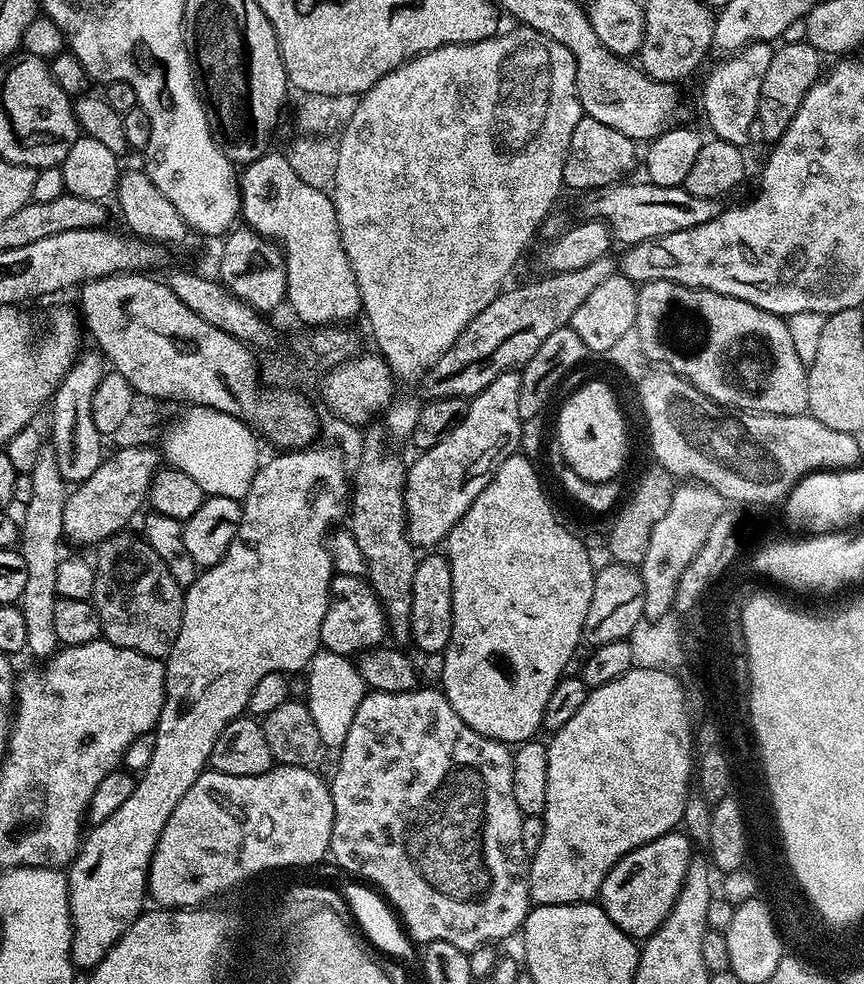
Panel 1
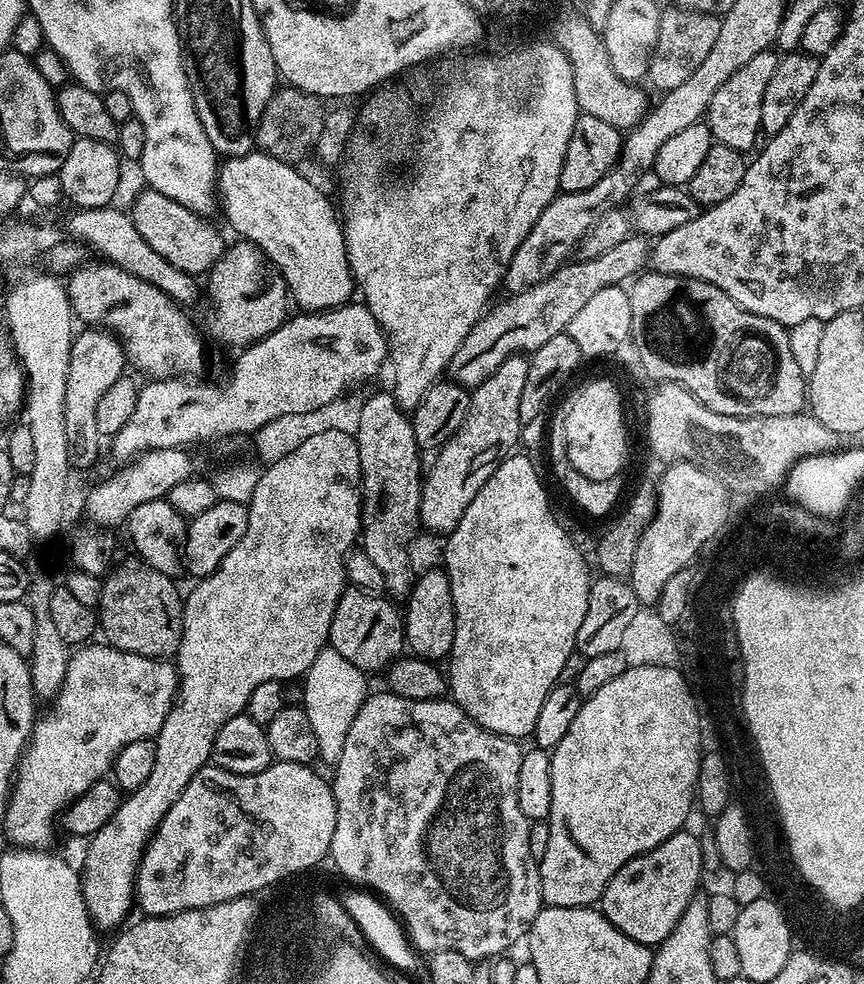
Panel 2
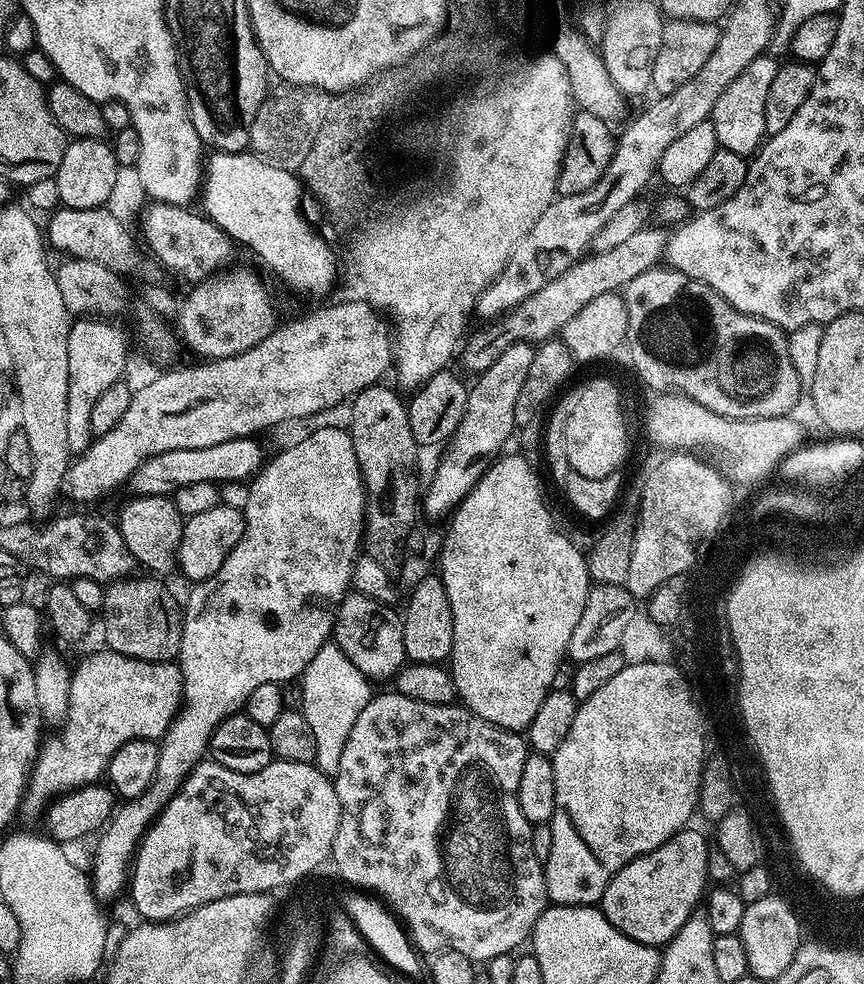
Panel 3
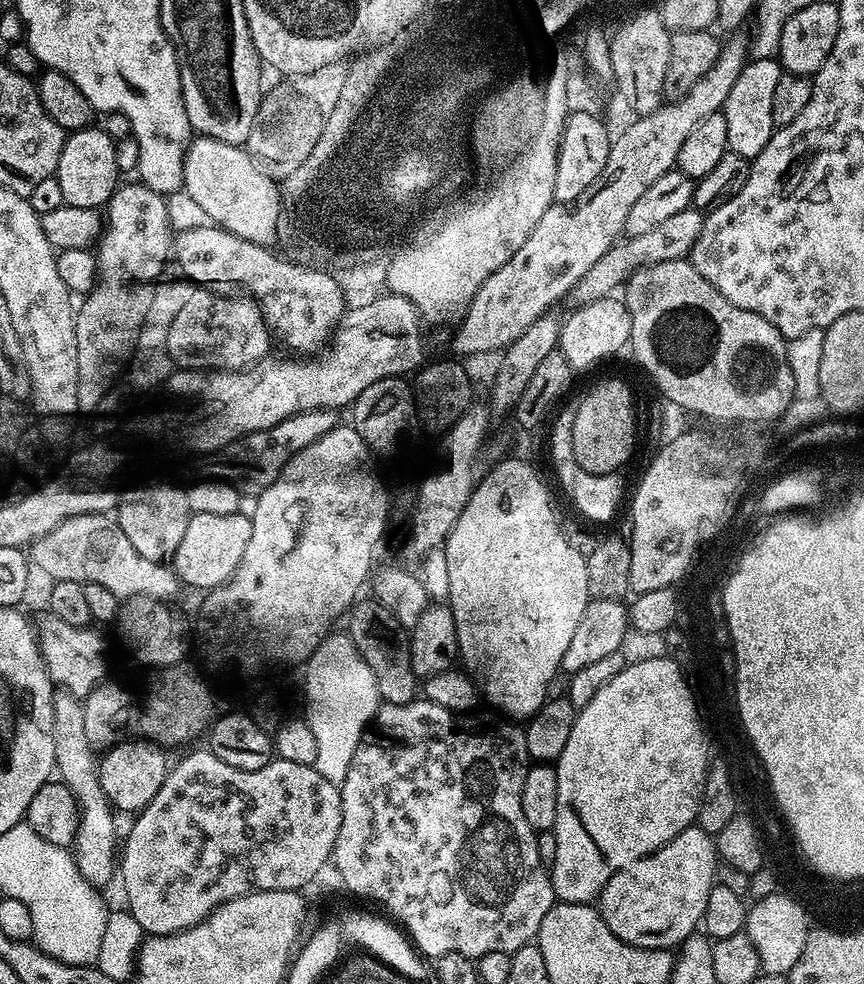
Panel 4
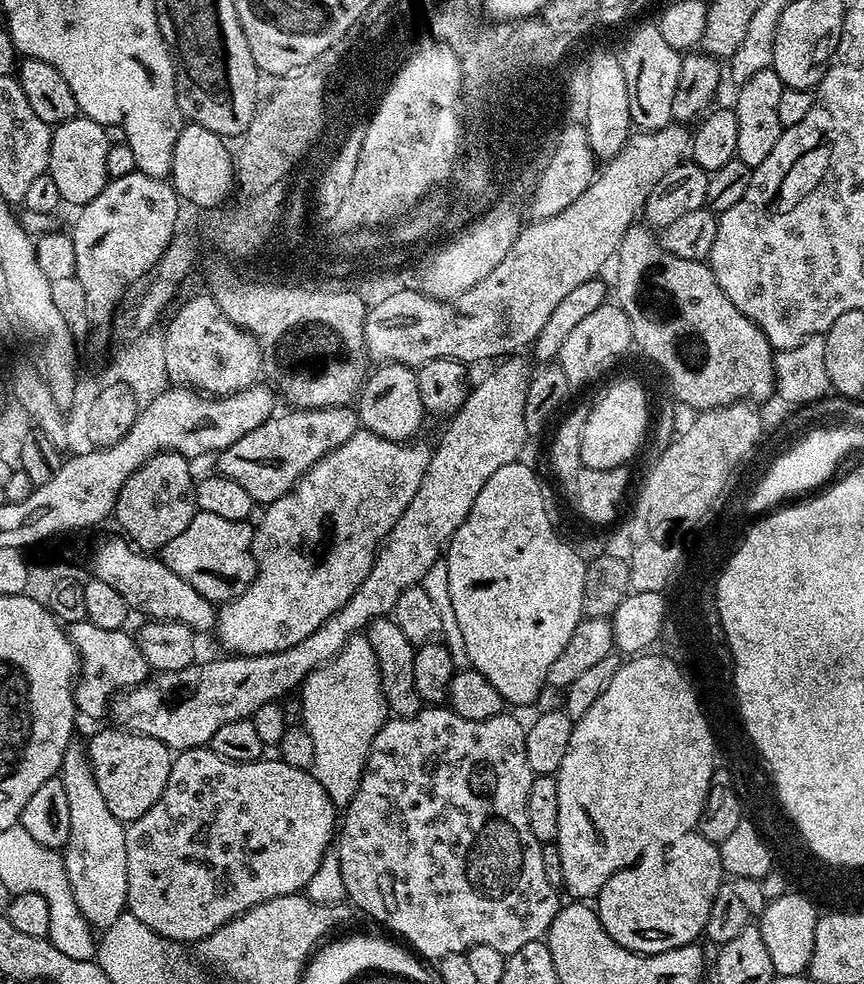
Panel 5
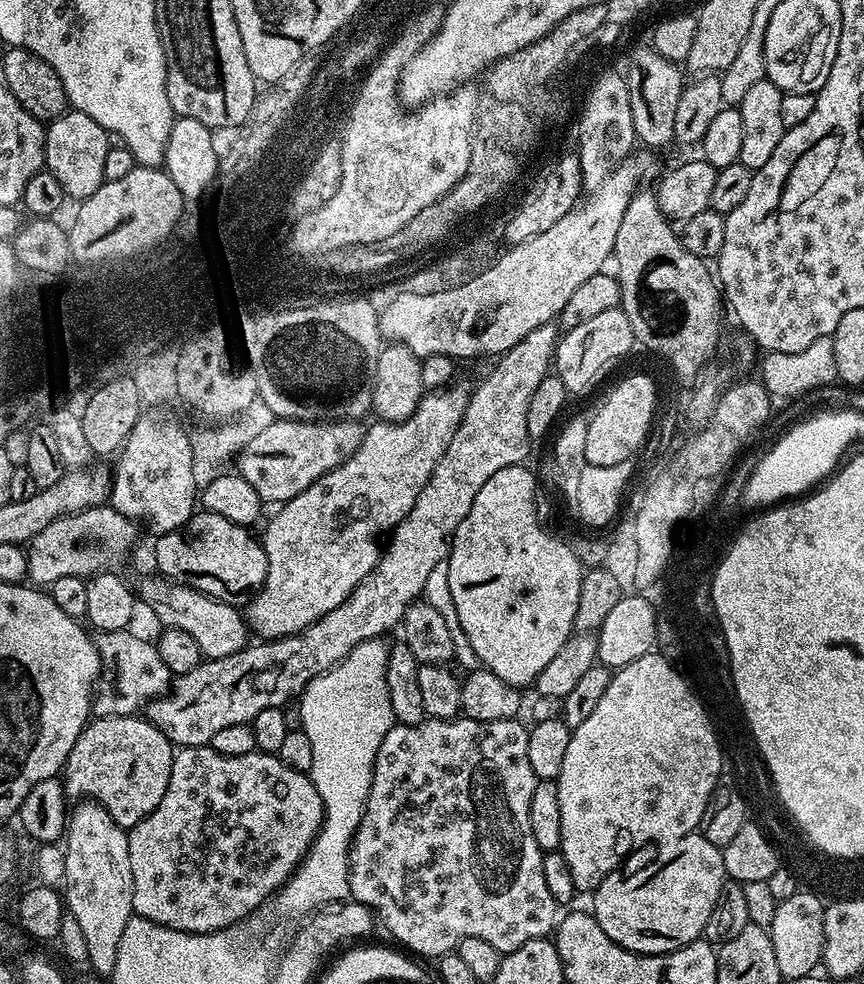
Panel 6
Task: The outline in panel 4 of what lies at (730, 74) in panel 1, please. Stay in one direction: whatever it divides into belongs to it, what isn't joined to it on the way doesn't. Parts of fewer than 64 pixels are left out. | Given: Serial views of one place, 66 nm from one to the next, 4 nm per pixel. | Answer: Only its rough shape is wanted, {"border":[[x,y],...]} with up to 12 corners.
{"border":[[779,59],[745,63],[722,109],[728,151],[770,142]]}

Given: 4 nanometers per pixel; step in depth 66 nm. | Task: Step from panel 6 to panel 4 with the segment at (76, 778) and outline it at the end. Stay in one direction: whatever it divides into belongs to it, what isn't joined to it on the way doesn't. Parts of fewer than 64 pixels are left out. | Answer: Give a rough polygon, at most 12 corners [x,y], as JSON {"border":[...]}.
{"border":[[129,738],[99,757],[117,813],[139,814],[170,767],[161,745]]}

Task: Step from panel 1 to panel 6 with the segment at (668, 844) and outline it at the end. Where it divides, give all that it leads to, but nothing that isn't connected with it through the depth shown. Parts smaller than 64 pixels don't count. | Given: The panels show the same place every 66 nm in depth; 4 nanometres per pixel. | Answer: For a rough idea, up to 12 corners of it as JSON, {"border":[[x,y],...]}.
{"border":[[683,836],[668,860],[614,871],[591,893],[598,926],[661,956],[704,935],[723,851]]}

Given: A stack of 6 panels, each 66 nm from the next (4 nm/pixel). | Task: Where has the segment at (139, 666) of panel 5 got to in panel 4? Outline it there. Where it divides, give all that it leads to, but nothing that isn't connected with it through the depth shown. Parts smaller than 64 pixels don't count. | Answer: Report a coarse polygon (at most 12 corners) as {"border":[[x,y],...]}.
{"border":[[44,610],[35,617],[57,685],[86,698],[105,683],[104,644]]}

